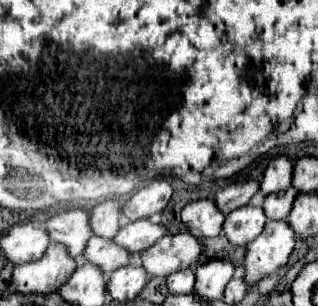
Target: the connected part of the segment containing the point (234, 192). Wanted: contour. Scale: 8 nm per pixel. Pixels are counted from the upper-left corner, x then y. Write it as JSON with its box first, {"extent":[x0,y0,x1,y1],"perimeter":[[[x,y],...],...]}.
{"extent":[216,179,260,215],"perimeter":[[[248,179],[236,185],[228,185],[222,191],[216,193],[216,205],[218,209],[226,215],[238,207],[244,207],[250,203],[252,195],[260,189],[260,181],[258,179]]]}

